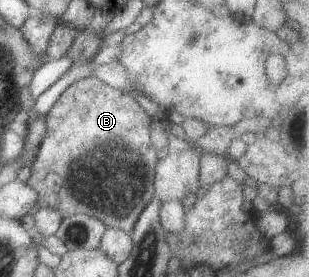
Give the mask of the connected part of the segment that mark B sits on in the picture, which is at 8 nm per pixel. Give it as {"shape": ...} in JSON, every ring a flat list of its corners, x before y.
{"shape":[[88,76,84,79,78,79,71,83,60,93,60,97,52,103,52,107,48,109,46,113,46,137,40,142,36,157,29,166,30,176,25,182,28,187,32,187,36,191,36,207,46,207,56,209,60,213,61,218,67,218,68,216,83,213,96,219,99,219,106,228,121,229,124,233,129,234,140,215,140,211,150,203,152,196,155,194,153,186,153,177,155,174,155,165,157,164,159,153,152,149,152,143,150,143,150,119,148,115,144,113,144,109,128,95,128,93,122,93,119,89,96,79,96,77]]}

